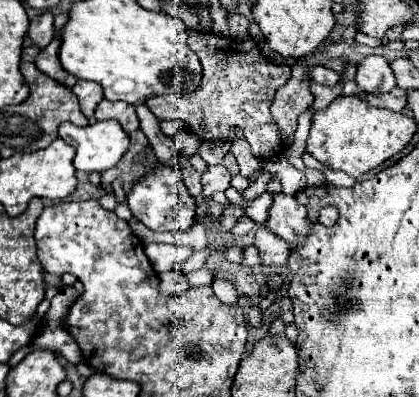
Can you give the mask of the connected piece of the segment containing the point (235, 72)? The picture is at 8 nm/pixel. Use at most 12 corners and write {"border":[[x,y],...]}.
{"border":[[188,28],[204,68],[190,94],[146,100],[200,140],[282,152],[270,114],[290,66],[254,40]]}

